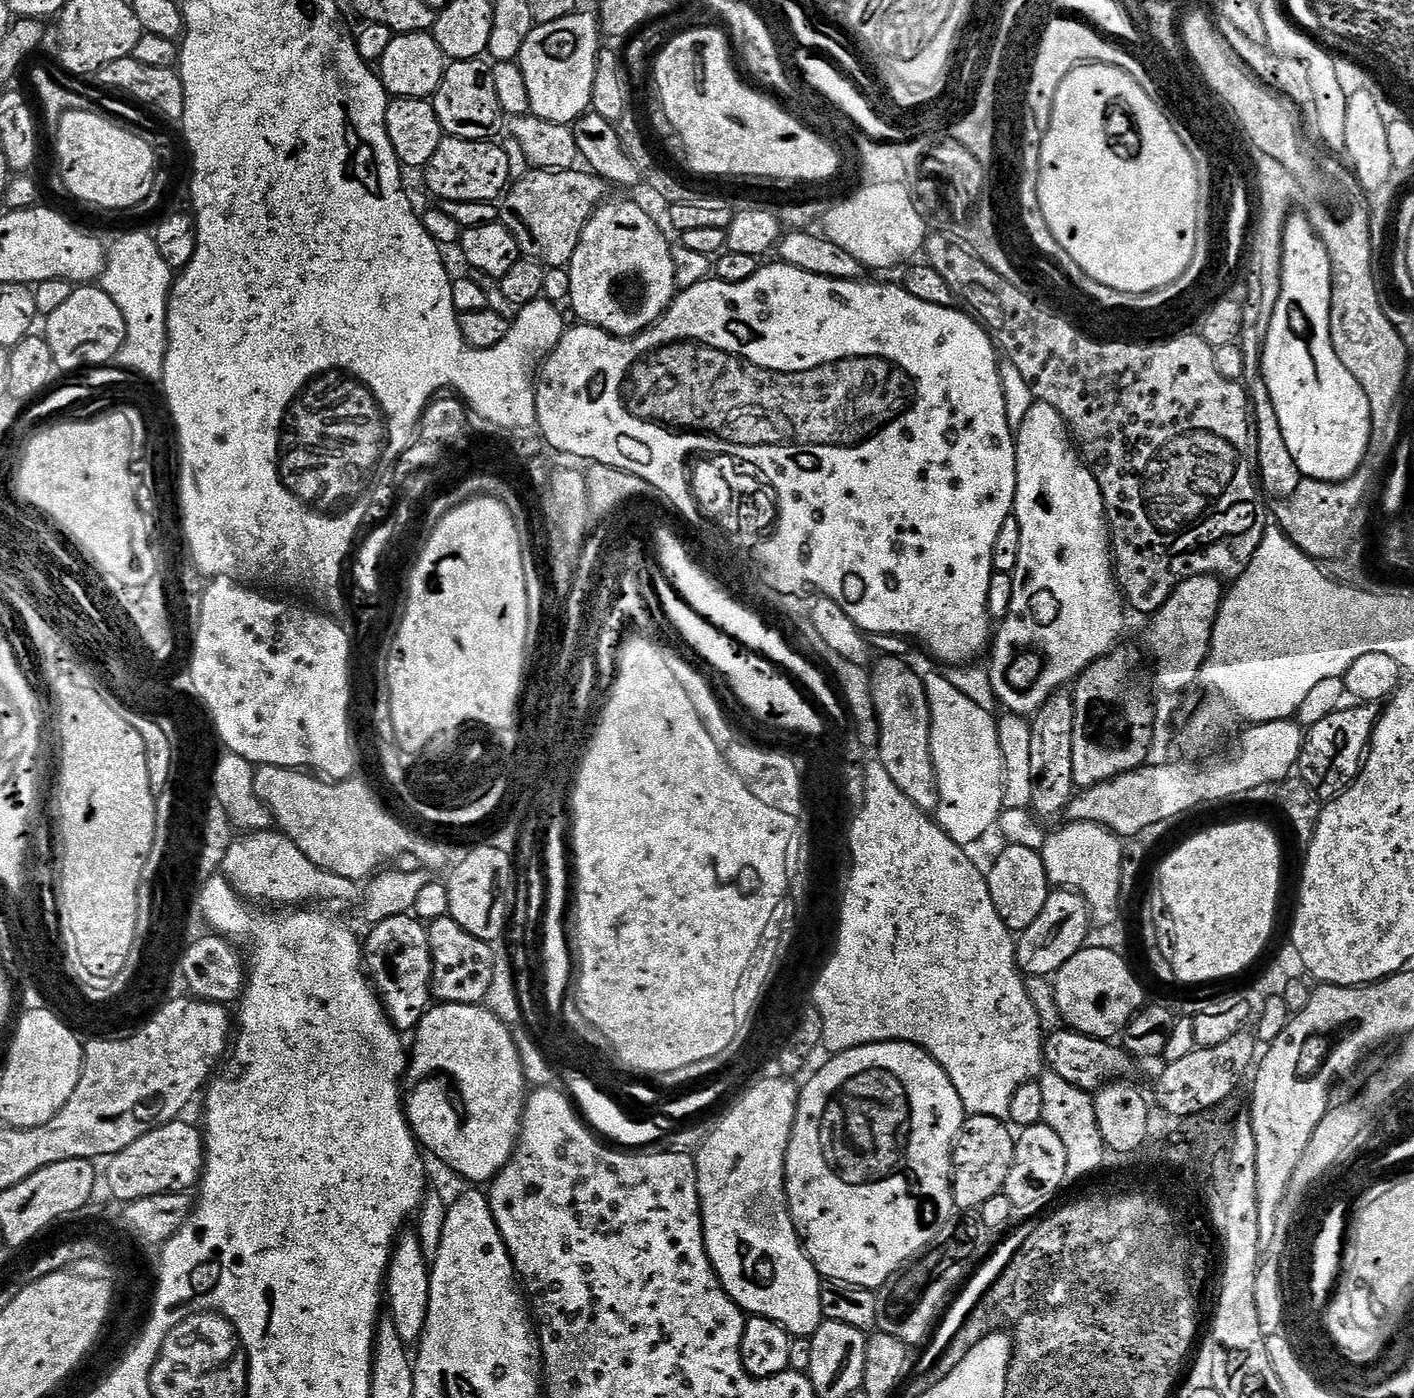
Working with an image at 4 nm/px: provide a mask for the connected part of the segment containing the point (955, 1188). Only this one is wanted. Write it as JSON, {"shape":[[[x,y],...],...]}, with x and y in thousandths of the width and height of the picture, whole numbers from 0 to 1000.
{"shape":[[[685,798],[673,823],[673,857],[679,866],[692,866],[700,857],[708,855],[716,836],[719,813],[712,803],[699,798]]]}

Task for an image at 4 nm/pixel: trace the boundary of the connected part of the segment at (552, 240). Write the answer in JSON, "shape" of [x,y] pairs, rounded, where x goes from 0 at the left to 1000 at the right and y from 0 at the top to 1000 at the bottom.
{"shape":[[[374,122],[359,135],[354,157],[364,167],[368,181],[390,192],[401,192],[412,170],[414,159],[428,145],[428,129],[418,122],[383,123]]]}

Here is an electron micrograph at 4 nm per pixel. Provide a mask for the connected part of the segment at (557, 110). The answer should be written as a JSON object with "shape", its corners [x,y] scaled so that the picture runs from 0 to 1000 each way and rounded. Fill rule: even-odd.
{"shape":[[[413,8],[404,9],[400,13],[395,13],[395,16],[380,17],[368,36],[366,45],[375,67],[376,82],[386,87],[405,90],[417,82],[419,77],[426,22],[424,14]]]}

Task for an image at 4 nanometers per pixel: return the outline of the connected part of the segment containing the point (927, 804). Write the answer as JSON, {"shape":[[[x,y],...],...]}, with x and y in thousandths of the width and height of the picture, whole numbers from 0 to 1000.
{"shape":[[[625,469],[615,478],[617,485],[617,499],[618,508],[621,511],[622,531],[621,545],[627,548],[627,554],[632,559],[632,562],[649,577],[649,579],[657,582],[661,582],[665,572],[662,562],[662,552],[658,536],[658,502],[655,496],[653,484],[648,481],[636,469]]]}

